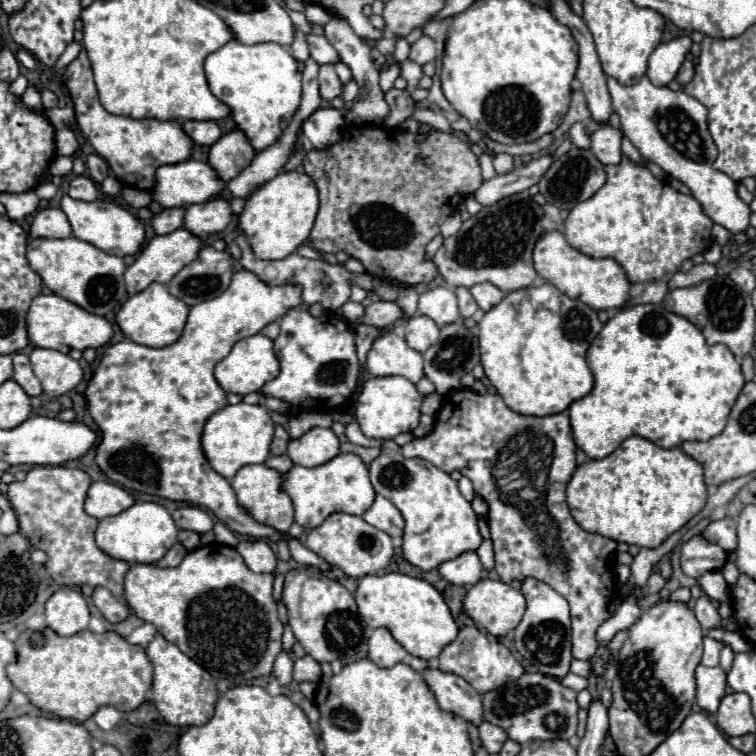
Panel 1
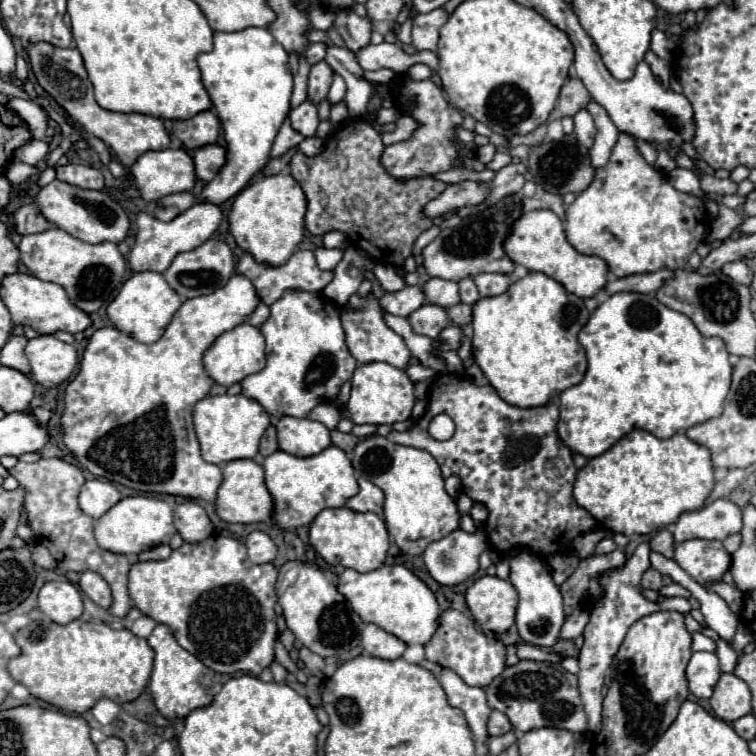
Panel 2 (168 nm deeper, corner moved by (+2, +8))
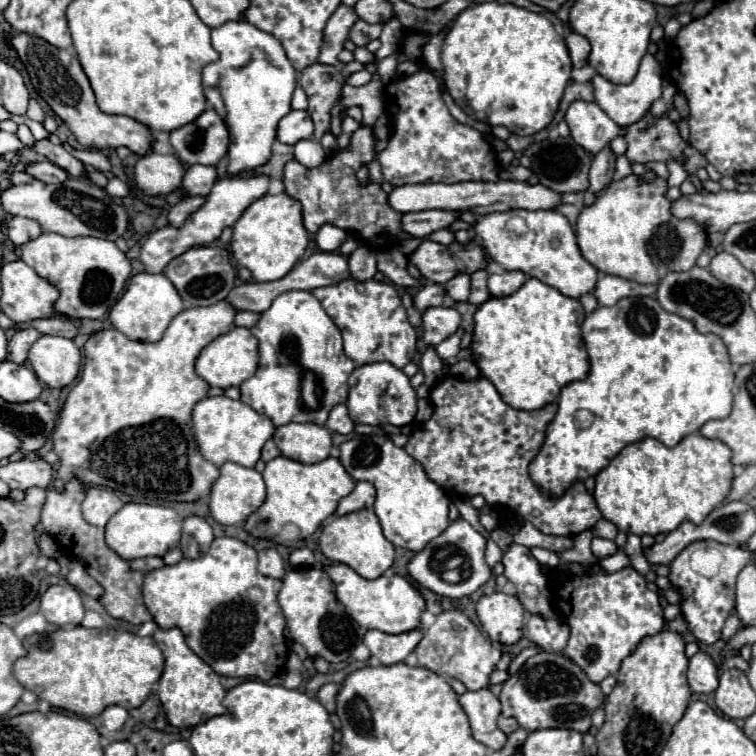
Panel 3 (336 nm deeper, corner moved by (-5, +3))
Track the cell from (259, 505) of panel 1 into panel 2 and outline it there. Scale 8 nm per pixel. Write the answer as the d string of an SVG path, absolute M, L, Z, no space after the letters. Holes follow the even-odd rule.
M230 460L222 464L222 484L216 496L216 514L230 524L246 522L270 522L272 520L272 496L264 484L264 470L254 460Z

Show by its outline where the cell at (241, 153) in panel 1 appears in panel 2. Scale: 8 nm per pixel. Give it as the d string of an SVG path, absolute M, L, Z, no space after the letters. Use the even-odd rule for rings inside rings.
M208 144L204 148L198 148L192 154L192 160L194 160L196 178L202 182L210 182L218 174L218 170L224 166L226 150L216 144Z

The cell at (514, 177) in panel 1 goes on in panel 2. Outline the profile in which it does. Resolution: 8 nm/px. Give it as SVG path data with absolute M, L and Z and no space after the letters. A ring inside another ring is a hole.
M466 180L462 184L450 184L442 192L442 196L436 196L434 200L430 200L430 204L426 204L426 216L430 216L434 220L434 218L448 214L448 212L454 212L462 206L476 206L488 194L490 194L488 182Z

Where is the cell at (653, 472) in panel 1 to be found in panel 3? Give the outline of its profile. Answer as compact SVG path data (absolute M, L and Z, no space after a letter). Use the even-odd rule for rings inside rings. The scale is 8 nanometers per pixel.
M693 433L693 435L687 435L679 445L669 449L661 441L647 437L627 445L603 471L597 473L593 499L603 519L617 525L619 531L627 535L655 537L659 533L671 533L685 519L699 525L713 511L713 507L725 499L725 495L731 489L731 479L733 479L731 453L727 445L721 445L721 441L709 441Z

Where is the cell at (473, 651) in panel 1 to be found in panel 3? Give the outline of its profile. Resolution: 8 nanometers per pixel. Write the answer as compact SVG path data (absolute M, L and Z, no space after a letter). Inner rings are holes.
M457 609L437 615L435 623L425 631L423 639L419 641L415 653L421 667L431 669L443 677L449 675L459 679L469 691L489 687L489 677L497 669L497 663L501 659L501 651L497 651L491 641L473 625L473 621Z

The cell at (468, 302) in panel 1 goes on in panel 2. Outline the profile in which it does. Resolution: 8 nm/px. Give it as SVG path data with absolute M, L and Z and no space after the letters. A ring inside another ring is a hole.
M466 278L466 280L460 280L460 298L464 304L476 304L480 300L480 294L478 294L478 288L474 284L472 278Z

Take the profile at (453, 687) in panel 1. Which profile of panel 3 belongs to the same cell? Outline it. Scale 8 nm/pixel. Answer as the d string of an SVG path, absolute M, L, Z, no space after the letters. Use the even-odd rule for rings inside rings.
M479 689L463 693L459 703L469 717L473 737L493 751L501 749L507 741L507 735L497 727L497 717L501 713L499 699L489 689Z

